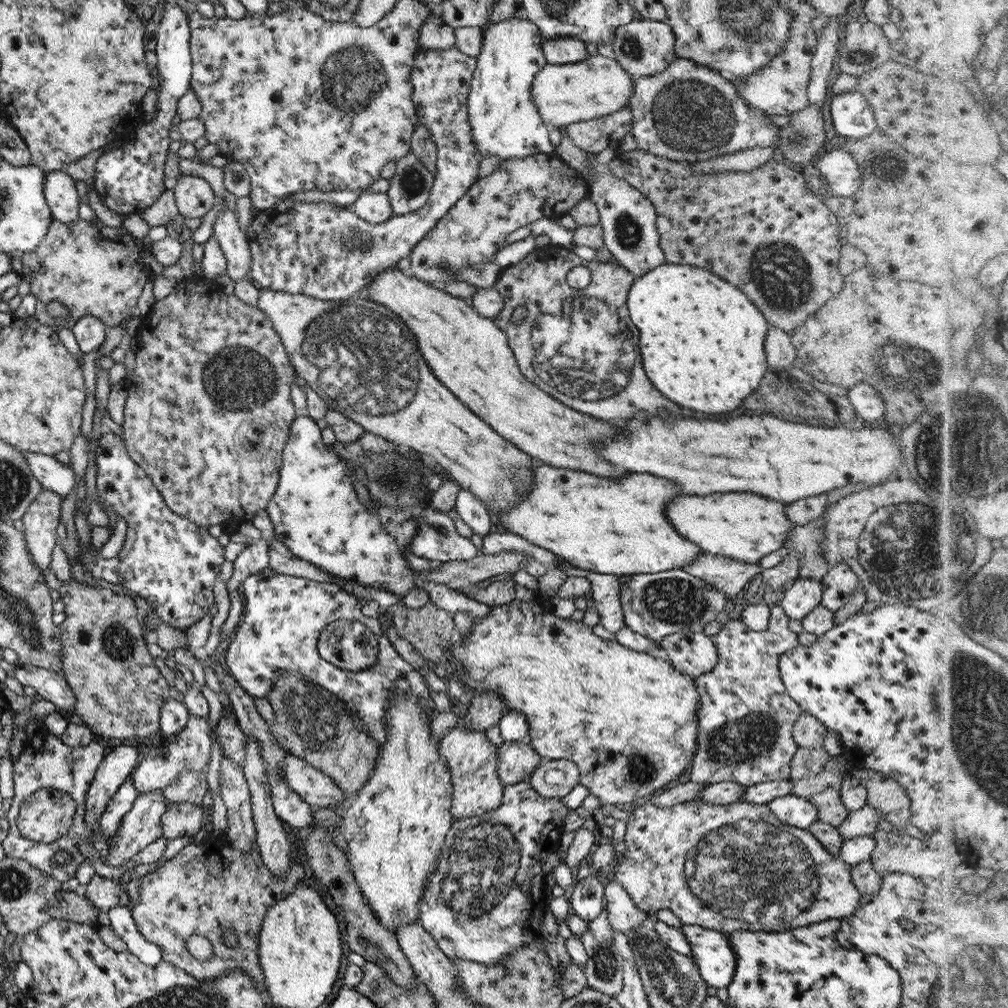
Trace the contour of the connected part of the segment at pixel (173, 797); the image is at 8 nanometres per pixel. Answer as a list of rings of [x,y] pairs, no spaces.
[[[206,766],[202,770],[182,770],[170,783],[162,788],[162,797],[169,806],[180,802],[190,802],[203,806],[206,799]]]

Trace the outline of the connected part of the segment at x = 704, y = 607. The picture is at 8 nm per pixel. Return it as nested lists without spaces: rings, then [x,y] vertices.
[[[681,570],[631,575],[629,582],[620,588],[619,598],[624,626],[657,641],[676,632],[701,633],[703,626],[723,611],[728,600],[720,590]]]

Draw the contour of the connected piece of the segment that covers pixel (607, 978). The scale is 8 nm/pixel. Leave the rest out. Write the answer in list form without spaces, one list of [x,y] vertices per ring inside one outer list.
[[[603,902],[601,912],[593,920],[588,921],[586,931],[577,936],[588,956],[583,964],[587,987],[613,998],[621,990],[623,972],[622,958],[615,946],[612,945],[614,944],[612,941],[612,932],[614,931],[607,920],[607,909],[605,908],[605,902]]]

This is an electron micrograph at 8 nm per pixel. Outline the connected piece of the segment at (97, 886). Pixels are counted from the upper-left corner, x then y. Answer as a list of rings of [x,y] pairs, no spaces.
[[[95,873],[85,886],[79,891],[84,893],[84,897],[99,911],[107,912],[114,906],[123,904],[121,902],[121,889],[125,893],[124,882],[113,881]]]

